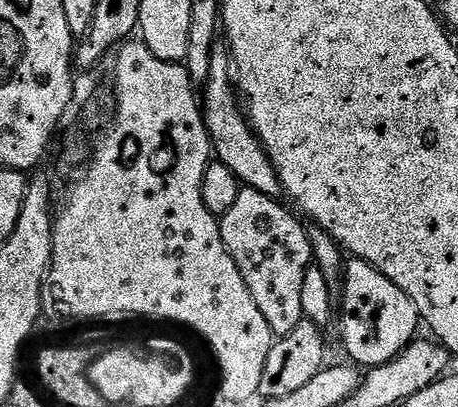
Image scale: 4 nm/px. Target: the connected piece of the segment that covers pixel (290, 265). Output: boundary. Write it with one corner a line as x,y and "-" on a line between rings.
242,186
239,197
235,197
235,205
231,205
231,209
219,219
223,245
227,253
231,253
235,265
239,265
239,273
243,273
247,289
251,289
259,313
267,317
267,325
271,325
277,337
291,333
291,329
305,318
303,277
313,263
306,224
290,211
281,201

